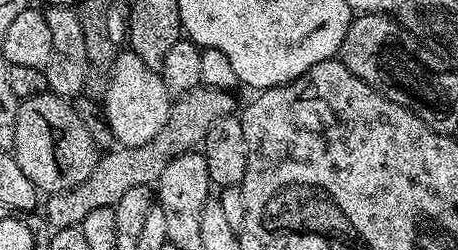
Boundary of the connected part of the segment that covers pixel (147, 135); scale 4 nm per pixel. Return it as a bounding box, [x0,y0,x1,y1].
[101,51,172,147]

